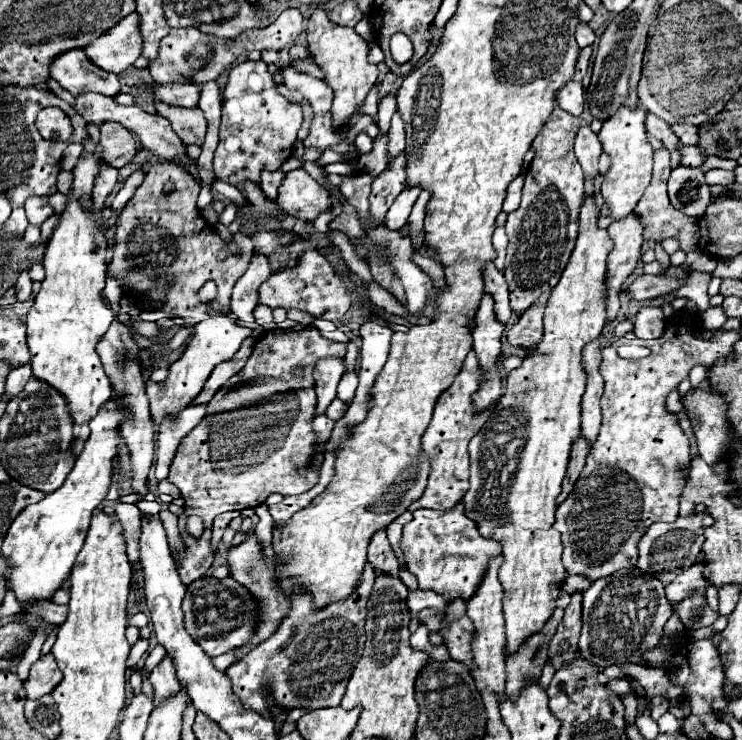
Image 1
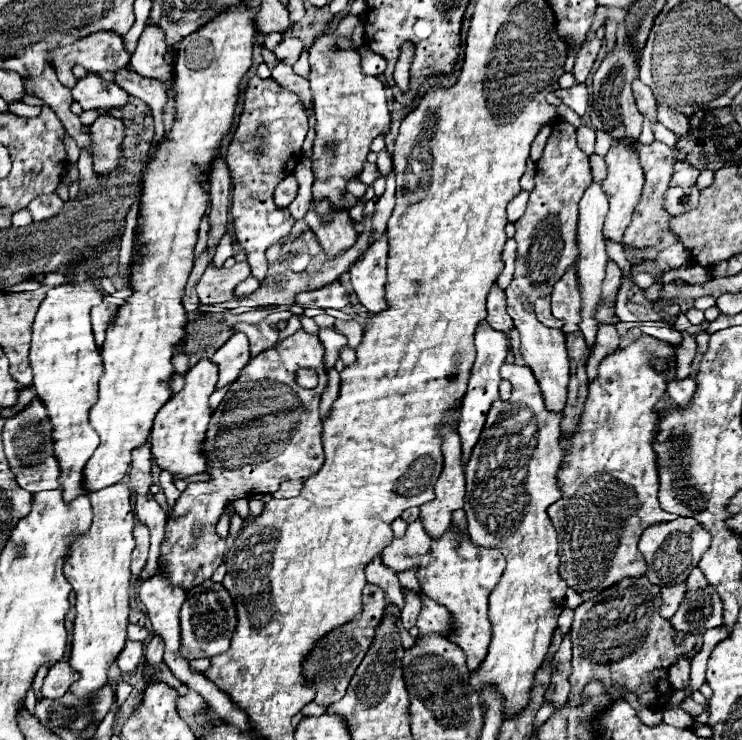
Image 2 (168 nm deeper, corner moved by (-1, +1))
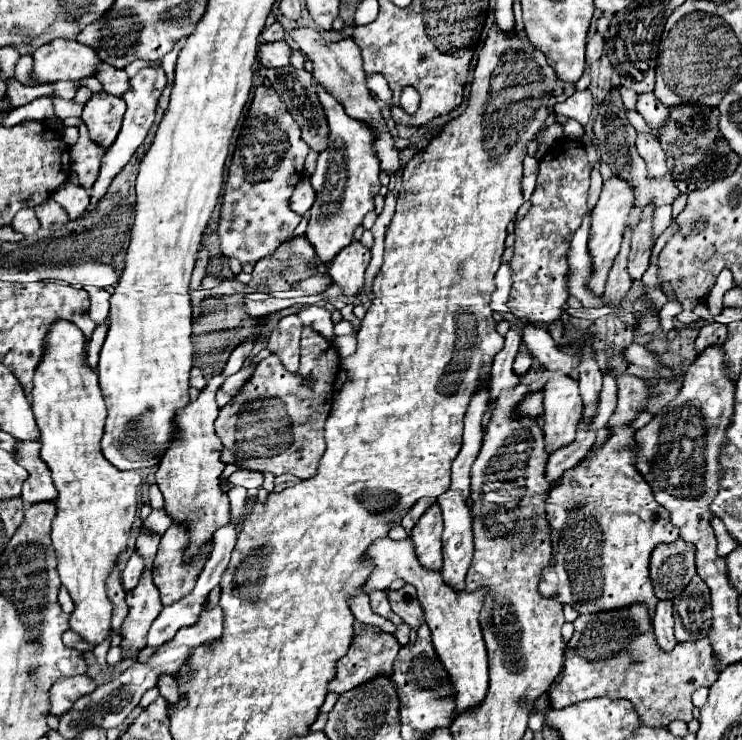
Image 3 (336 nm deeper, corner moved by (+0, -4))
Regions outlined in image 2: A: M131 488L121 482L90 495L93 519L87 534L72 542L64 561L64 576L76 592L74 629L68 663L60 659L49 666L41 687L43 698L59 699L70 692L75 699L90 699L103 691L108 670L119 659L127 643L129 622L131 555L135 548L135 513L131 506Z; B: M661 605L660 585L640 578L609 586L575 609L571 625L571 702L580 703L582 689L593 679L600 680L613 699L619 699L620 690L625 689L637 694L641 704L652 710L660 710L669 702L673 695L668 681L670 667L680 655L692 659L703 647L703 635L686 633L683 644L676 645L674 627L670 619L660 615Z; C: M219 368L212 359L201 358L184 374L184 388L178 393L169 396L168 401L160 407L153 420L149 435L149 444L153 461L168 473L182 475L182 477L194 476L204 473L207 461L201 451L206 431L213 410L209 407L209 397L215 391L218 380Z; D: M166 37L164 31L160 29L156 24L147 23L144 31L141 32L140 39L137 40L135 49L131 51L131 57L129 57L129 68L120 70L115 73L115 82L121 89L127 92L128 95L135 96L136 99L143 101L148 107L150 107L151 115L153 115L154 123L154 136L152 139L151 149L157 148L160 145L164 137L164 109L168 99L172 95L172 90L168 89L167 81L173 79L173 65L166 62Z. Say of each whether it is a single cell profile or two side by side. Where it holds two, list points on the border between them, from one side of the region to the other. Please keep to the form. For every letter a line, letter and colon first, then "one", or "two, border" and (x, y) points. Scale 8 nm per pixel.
A: two, border (68, 663), (77, 675), (68, 686), (68, 691)
B: one
C: one
D: two, border (129, 68), (146, 77), (156, 77), (166, 81)

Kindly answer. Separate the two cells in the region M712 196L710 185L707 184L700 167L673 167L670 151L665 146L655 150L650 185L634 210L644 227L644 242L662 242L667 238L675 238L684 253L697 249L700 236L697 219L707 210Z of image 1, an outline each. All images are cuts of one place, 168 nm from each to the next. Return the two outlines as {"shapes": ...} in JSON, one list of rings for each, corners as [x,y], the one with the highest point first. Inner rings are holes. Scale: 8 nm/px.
{"shapes":[[[[665,146],[653,152],[652,178],[650,185],[647,187],[647,190],[645,190],[637,206],[635,206],[634,212],[641,221],[641,224],[643,224],[644,242],[662,242],[667,238],[675,238],[675,240],[679,242],[683,252],[687,253],[698,248],[700,236],[699,227],[697,226],[697,219],[688,217],[685,213],[680,213],[680,211],[677,211],[670,203],[668,197],[668,180],[672,168],[670,151],[668,151]]],[[[676,166],[668,180],[671,205],[688,217],[699,219],[707,210],[713,194],[700,167]]]]}

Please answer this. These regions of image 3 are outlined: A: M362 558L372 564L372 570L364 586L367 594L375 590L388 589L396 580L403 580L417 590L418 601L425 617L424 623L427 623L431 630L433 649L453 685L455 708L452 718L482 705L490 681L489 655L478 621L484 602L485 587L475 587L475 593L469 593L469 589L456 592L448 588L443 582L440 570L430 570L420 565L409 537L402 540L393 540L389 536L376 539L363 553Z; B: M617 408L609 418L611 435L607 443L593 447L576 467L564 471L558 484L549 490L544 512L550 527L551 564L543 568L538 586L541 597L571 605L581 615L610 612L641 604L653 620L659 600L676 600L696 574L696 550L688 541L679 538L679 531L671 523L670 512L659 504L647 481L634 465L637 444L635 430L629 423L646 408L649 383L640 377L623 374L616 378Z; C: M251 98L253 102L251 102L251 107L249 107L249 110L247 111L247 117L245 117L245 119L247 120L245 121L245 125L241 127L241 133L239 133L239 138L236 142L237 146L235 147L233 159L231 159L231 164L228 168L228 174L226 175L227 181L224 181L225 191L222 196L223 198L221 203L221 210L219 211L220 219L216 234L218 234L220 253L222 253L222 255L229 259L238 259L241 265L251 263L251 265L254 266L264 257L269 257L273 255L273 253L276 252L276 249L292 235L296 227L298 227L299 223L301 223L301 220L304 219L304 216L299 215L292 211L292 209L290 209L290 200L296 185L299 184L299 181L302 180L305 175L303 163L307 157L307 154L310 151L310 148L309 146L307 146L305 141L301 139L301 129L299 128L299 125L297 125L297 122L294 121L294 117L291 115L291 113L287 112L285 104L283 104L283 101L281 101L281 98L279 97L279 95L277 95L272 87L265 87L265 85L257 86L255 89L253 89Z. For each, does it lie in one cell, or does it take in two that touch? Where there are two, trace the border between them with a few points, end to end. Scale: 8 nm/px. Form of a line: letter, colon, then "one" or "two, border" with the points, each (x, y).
A: one
B: two, border (680, 538), (669, 543), (660, 543), (650, 553), (650, 581), (654, 594), (660, 599)
C: one

